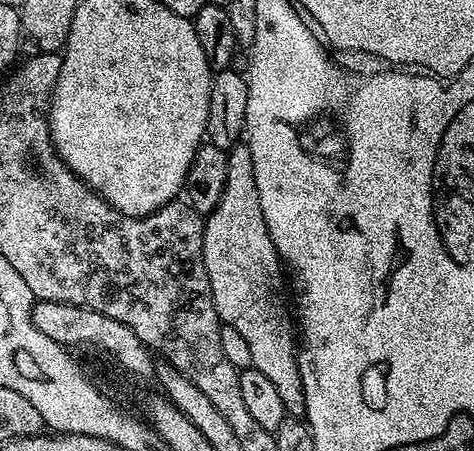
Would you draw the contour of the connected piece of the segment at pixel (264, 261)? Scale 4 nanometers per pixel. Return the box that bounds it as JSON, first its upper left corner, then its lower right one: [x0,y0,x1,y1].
[202,144,306,419]

